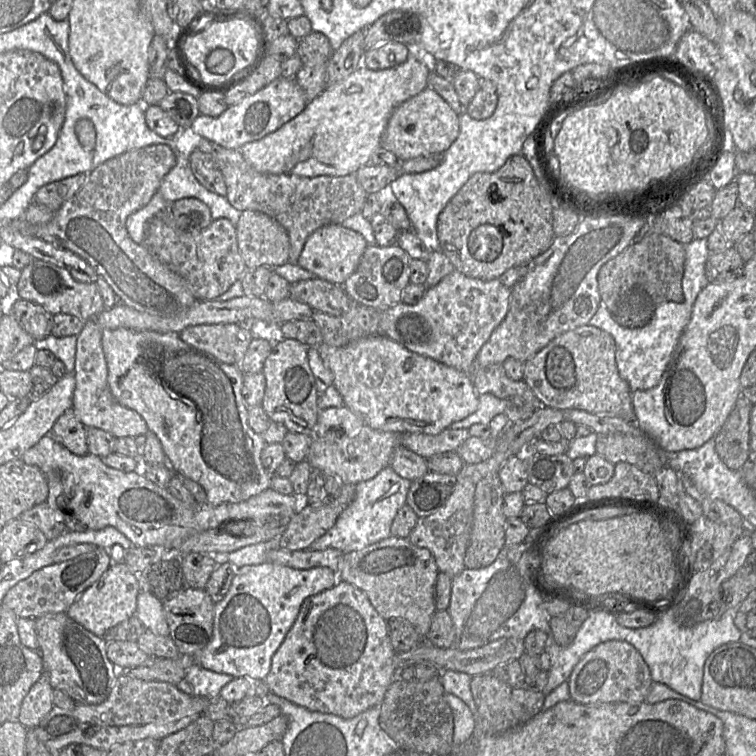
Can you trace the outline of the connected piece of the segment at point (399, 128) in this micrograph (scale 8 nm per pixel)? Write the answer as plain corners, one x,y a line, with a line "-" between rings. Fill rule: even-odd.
426,87
393,111
381,137
381,146
393,152
399,161
442,155
456,140
459,130
459,115
434,89

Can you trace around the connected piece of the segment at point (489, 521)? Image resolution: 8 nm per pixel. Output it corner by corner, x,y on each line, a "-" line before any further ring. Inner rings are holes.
498,473
489,474
476,484
474,514
470,541
464,557
467,569
478,569
490,565
506,548
506,516
503,513
505,491

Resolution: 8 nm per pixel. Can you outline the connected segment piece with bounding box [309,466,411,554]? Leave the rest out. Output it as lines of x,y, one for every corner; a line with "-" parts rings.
390,466
374,478
356,484
355,497
340,514
334,526
309,547
315,551
335,548
348,553
361,550
391,536
391,526
398,510
406,504
411,481
399,476

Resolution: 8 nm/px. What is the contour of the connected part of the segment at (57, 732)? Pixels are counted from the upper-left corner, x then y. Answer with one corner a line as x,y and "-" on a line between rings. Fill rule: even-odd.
120,673
116,677
114,686
112,687
111,692
109,693
108,697
102,703
100,704
76,703
70,709
63,709
63,708
54,706
52,710
43,718
43,720
40,722
40,724
36,728
28,729
28,730
34,730
38,739
42,741
45,744
45,746
48,748
48,750
52,752
54,755
56,755
58,752
60,752
62,749
64,749
66,746
70,744
77,744
77,745
85,744
85,745
92,746
94,748
108,751
113,746
127,742
127,741
141,740
145,738
152,738
152,739
161,741
166,736
184,729
190,723
192,723
193,721
195,721
196,719
204,715
208,706
216,700
217,699
208,699
206,697
196,696
194,694
192,695
186,694
183,691
179,690
176,685
168,683
168,682
146,681
146,680
141,680
133,676
130,676
127,673

